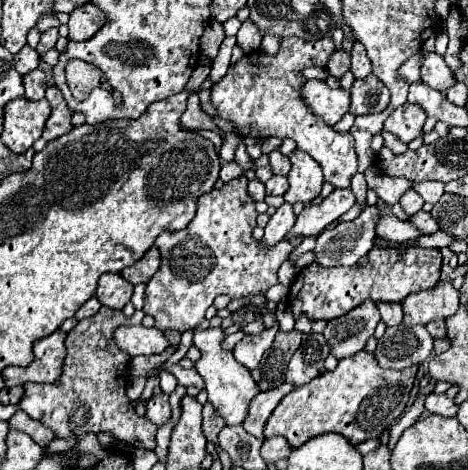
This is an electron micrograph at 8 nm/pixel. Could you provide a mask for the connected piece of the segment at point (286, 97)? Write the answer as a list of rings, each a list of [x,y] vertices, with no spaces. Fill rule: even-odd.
[[[283,38],[277,56],[267,56],[261,50],[245,54],[237,64],[229,66],[229,72],[211,86],[211,104],[217,116],[231,122],[235,132],[255,140],[269,136],[293,138],[297,148],[307,152],[323,168],[325,182],[333,188],[347,188],[357,174],[357,156],[353,148],[351,132],[335,132],[321,118],[317,118],[309,106],[301,100],[301,86],[305,78],[299,74],[305,66],[325,66],[333,54],[333,40],[321,38],[307,42],[303,38]]]

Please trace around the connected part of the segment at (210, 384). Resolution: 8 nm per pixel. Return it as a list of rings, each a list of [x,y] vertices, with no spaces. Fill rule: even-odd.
[[[205,328],[205,330],[197,330],[193,336],[193,344],[201,350],[201,358],[195,364],[197,372],[201,374],[201,378],[205,380],[205,390],[209,394],[209,402],[215,406],[215,410],[219,412],[219,416],[225,420],[227,426],[237,426],[245,422],[245,414],[249,414],[249,402],[251,398],[255,398],[261,390],[257,386],[257,382],[253,380],[251,372],[241,366],[231,352],[225,352],[221,348],[221,340],[225,338],[221,328]]]

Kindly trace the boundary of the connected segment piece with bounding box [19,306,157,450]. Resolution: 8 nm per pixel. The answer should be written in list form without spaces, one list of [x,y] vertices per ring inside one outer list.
[[[101,306],[95,316],[81,320],[65,338],[67,356],[59,382],[25,384],[25,396],[19,408],[51,428],[57,438],[109,432],[119,440],[131,442],[135,448],[153,450],[157,426],[147,418],[141,418],[131,406],[131,400],[125,394],[129,380],[129,354],[121,352],[111,338],[113,330],[125,324],[129,324],[129,318],[125,318],[121,310],[105,306]]]

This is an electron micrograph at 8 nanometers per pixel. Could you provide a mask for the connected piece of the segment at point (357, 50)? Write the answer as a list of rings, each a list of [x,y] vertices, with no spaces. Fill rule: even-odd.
[[[361,42],[353,44],[353,50],[351,50],[351,72],[355,74],[355,78],[365,78],[371,72],[371,62],[369,62]]]

